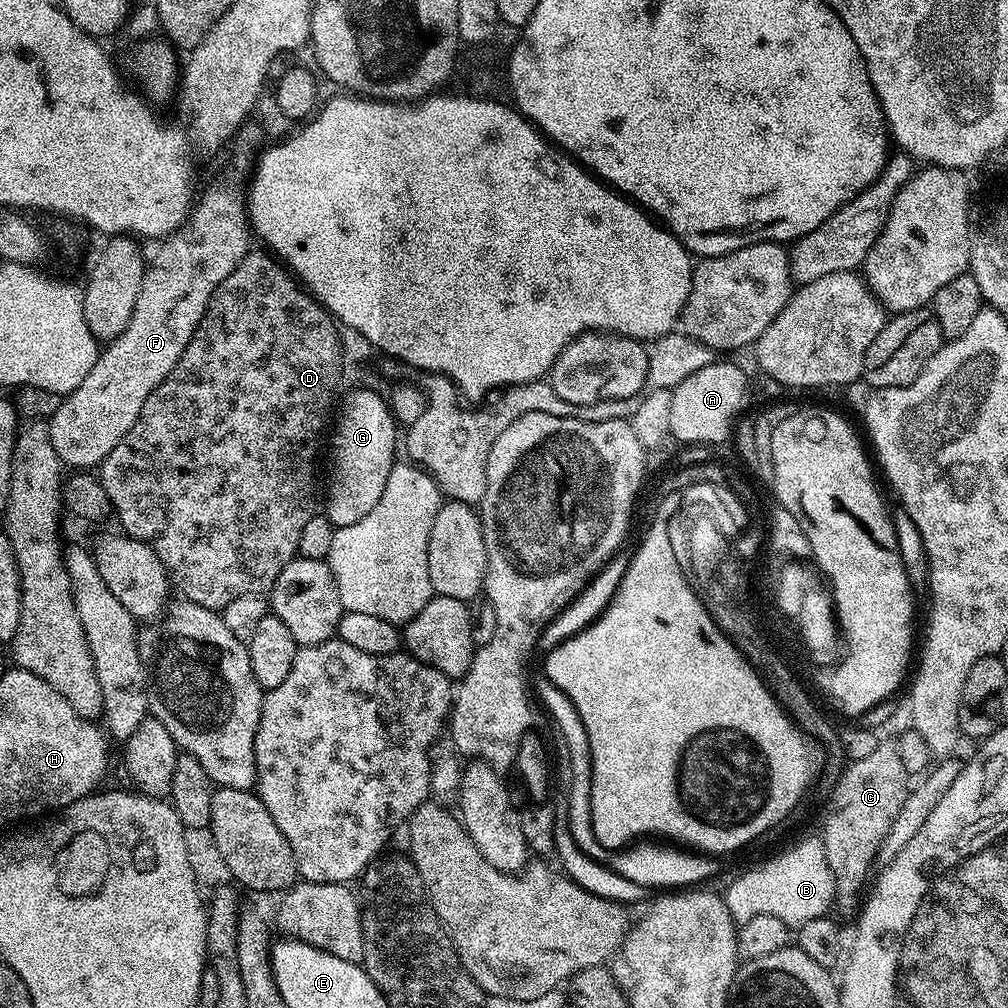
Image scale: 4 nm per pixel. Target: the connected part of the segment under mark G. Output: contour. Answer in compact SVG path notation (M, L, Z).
M356 388L344 400L340 417L336 420L336 433L332 436L332 473L328 476L328 505L322 508L333 528L354 526L366 518L390 478L396 456L396 431L398 425L388 409L383 395L368 388Z

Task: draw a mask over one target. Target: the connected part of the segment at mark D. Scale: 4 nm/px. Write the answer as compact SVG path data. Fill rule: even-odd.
M259 250L249 251L248 255L242 258L242 262L230 274L230 278L226 278L226 282L222 282L222 286L218 286L216 293L210 298L206 314L202 318L199 328L192 336L192 341L186 346L186 350L182 354L182 358L178 358L178 362L174 366L174 370L170 370L170 374L160 385L154 390L154 394L150 394L150 398L146 398L146 406L142 406L142 414L138 414L138 418L134 422L134 426L130 426L130 430L122 442L118 442L118 446L114 446L114 450L110 450L110 454L106 454L106 458L98 465L98 479L101 486L106 490L106 494L112 503L112 510L115 519L120 519L120 524L125 533L133 536L135 540L141 540L144 544L154 550L154 554L158 554L158 558L164 564L165 570L168 572L168 579L173 585L180 587L180 596L183 599L192 601L193 604L210 608L213 610L223 610L227 604L234 602L234 598L242 598L246 594L264 594L271 589L273 582L278 578L278 574L282 574L282 570L291 560L297 559L298 556L298 537L302 535L302 526L306 526L306 522L314 514L312 508L312 475L316 472L316 439L320 436L320 431L324 428L324 419L328 416L328 411L332 408L332 395L336 392L336 387L340 384L340 364L342 365L342 357L340 354L340 333L338 331L337 321L326 309L318 303L318 301L305 290L300 281L276 259L275 256L267 251Z

